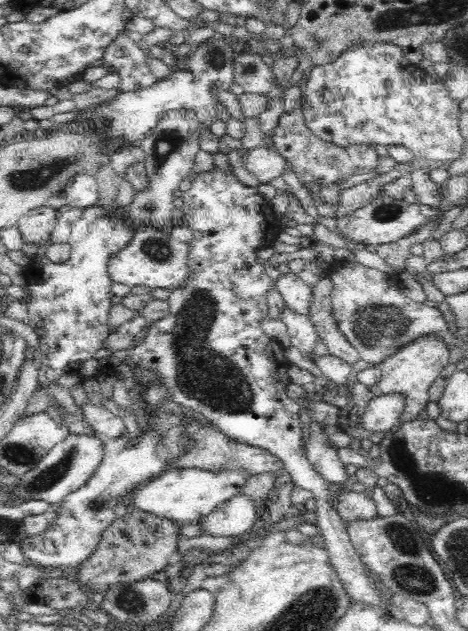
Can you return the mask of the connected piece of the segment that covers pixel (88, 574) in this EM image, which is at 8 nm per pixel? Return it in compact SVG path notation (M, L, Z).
M127 511L100 535L95 551L78 567L77 581L83 590L88 588L93 593L104 594L109 585L151 578L176 558L179 528L175 521L159 518L146 511Z

